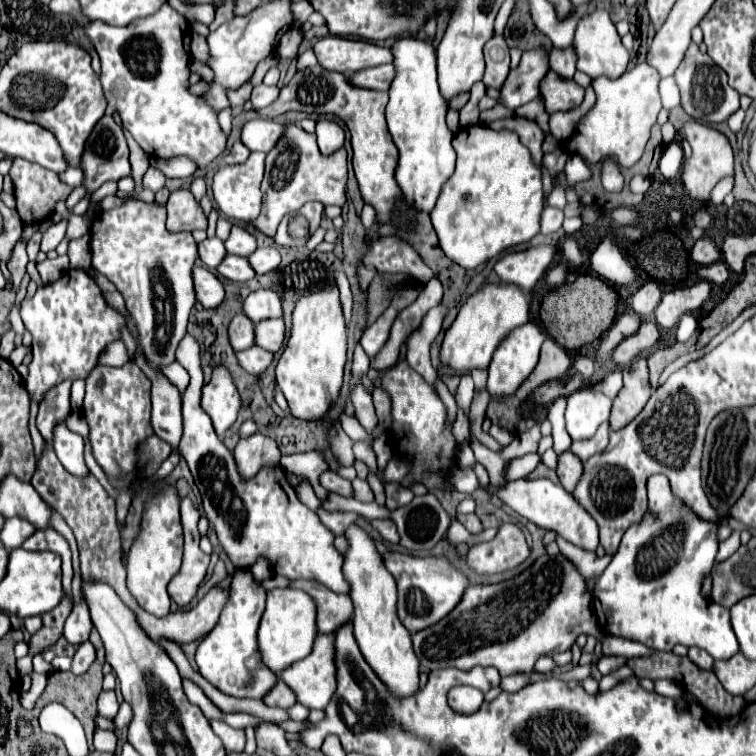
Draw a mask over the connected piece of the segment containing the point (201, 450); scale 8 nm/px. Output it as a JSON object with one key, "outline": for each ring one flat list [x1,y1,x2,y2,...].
{"outline":[[186,334,180,340,176,348,176,362,180,362,190,374,190,384,182,394,184,434,178,450,202,494,206,518,214,526,218,540,234,566,250,568,258,556,266,556,270,558,274,572,280,576,290,580,316,580,334,592,346,594,348,582,342,576,342,554,336,552,332,544,334,534,320,522,316,512,298,500,296,490,286,482,282,468,262,468,260,474,242,484,230,450,218,440,212,430,212,420,200,406,204,374,200,366,200,344,192,334]]}

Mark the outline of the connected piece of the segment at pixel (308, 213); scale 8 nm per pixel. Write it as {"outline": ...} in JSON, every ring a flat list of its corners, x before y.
{"outline":[[306,202,302,206,302,212,310,220,310,232,316,232,324,214,324,206,320,202]]}

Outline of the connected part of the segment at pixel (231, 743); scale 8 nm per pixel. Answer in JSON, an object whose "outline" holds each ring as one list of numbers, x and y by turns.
{"outline":[[210,720,210,726,214,730,214,734,218,734,218,738,224,742,226,752,242,752,244,750,244,732,242,730,234,730,228,724,220,722,220,720]]}

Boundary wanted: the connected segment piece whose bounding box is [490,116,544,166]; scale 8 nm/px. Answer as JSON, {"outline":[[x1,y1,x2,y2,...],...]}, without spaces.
{"outline":[[510,116,510,118,504,118,504,120,496,120,490,124,492,130,512,130,520,136,520,142,530,150,532,154,532,162,536,166,542,164,542,140,544,140,544,134,542,130,538,128,536,122,532,120,526,120,526,118,518,118,518,116]]}

